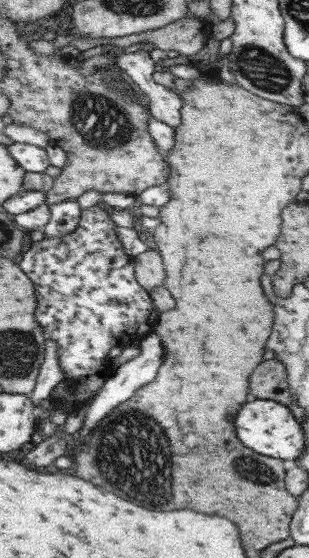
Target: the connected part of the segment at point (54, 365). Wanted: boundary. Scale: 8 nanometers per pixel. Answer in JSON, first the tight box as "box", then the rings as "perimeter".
{"box":[32,338,65,408],"perimeter":[[[47,338],[46,361],[42,363],[37,381],[37,389],[32,394],[34,405],[42,408],[42,401],[50,397],[50,392],[65,380],[65,373],[60,365],[59,346],[52,338]]]}

